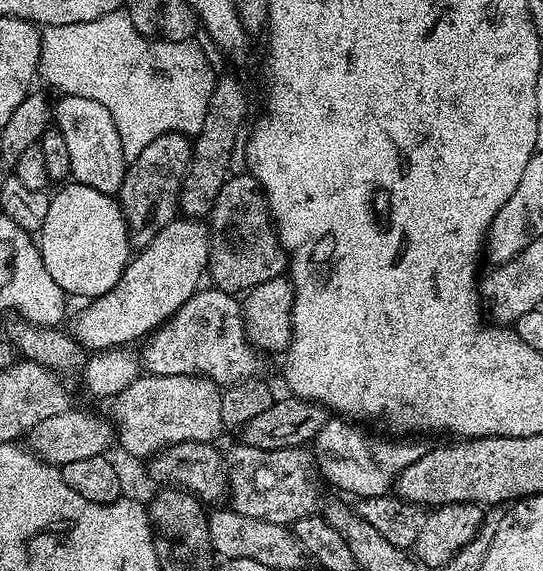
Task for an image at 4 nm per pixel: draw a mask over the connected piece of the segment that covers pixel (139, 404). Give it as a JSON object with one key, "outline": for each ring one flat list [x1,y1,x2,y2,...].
{"outline":[[141,374,129,387,122,389,120,395,115,396,111,404,112,411,116,414,114,418,114,431,118,436,118,447,128,455,133,455,141,461,162,450,182,441,198,441,199,443,210,443,219,440,222,432,222,406,221,388,207,377,198,375,150,375]]}

